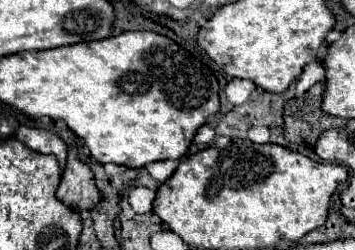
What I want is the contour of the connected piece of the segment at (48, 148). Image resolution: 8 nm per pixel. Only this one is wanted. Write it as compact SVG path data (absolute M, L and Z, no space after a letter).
M20 127L16 131L16 139L38 153L54 155L58 159L60 169L66 167L66 145L56 133L44 131L44 129L34 129L34 127Z

